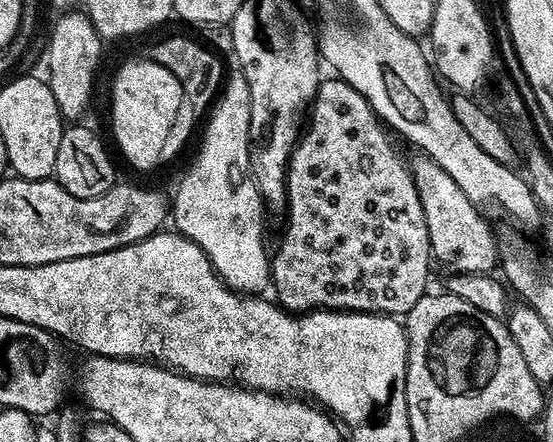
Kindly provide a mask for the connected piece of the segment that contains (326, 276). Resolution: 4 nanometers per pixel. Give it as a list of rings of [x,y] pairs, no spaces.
[[[340,77],[322,78],[317,95],[313,98],[311,104],[311,110],[307,115],[307,126],[302,130],[296,147],[293,148],[291,157],[289,158],[289,205],[287,208],[287,218],[284,220],[285,232],[281,235],[281,244],[277,247],[277,252],[274,250],[271,255],[271,279],[275,284],[275,291],[277,287],[277,296],[275,296],[276,302],[280,306],[284,307],[286,311],[290,313],[304,313],[307,311],[324,311],[326,309],[331,311],[375,311],[379,315],[392,315],[394,317],[404,317],[409,314],[409,311],[415,305],[415,301],[419,301],[423,296],[427,294],[427,288],[425,287],[429,283],[429,263],[431,264],[431,252],[429,249],[429,234],[427,233],[427,221],[423,217],[423,205],[419,201],[419,189],[415,187],[415,181],[413,180],[413,173],[410,164],[405,163],[403,156],[397,152],[397,147],[393,144],[394,136],[390,134],[381,118],[373,111],[367,100],[363,97],[363,93],[356,91],[351,84],[345,82]]]

